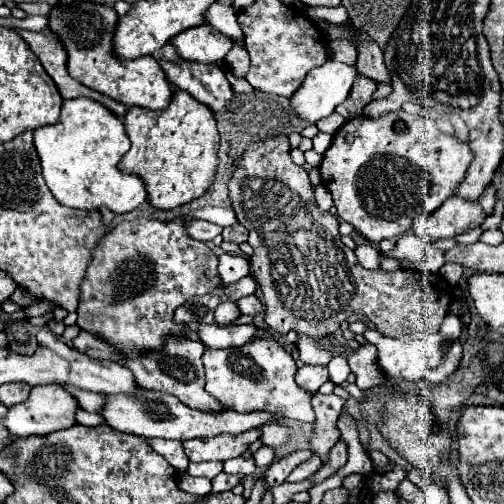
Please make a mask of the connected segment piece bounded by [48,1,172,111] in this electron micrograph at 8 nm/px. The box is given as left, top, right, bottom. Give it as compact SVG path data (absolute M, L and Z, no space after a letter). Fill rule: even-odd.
M72 3L56 5L52 9L48 29L60 37L68 53L68 71L82 85L112 97L114 101L124 103L126 107L144 107L144 109L164 109L172 99L172 87L154 57L138 57L134 61L118 61L112 53L112 35L118 21L118 15L108 5L96 3Z

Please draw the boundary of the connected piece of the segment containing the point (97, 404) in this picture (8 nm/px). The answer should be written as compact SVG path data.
M64 385L66 391L76 397L78 405L84 409L84 411L92 411L92 413L98 413L100 407L104 405L104 397L102 395L96 395L96 393L90 393L90 391L80 391L80 389L74 389L72 385Z

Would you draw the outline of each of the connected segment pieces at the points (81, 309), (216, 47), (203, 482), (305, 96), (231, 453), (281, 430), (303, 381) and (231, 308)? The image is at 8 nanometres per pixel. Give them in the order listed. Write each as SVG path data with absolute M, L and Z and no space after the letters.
M200 207L172 221L132 219L110 229L96 243L92 263L80 283L76 325L100 335L124 355L156 351L164 347L166 337L184 337L186 325L174 321L174 311L192 295L210 293L220 285L218 257L196 257L196 241L186 235L186 223L192 219L221 220L223 228L237 222L232 209Z
M200 25L184 31L184 35L172 39L172 45L182 59L200 63L222 61L232 49L232 41L210 25Z
M180 473L180 479L178 479L178 483L180 483L180 489L182 491L186 491L186 493L194 493L194 495L208 495L208 493L212 493L212 485L210 485L210 481L208 479L202 479L202 477L188 477L186 473Z
M326 61L324 65L312 69L308 79L300 85L300 91L290 97L296 117L308 123L328 117L334 107L348 97L356 75L358 71L354 65L340 61Z
M252 429L240 435L216 435L210 439L184 441L182 447L192 463L228 461L228 459L244 455L250 443L254 443L256 439L260 439L260 429Z
M272 419L268 425L262 427L262 441L268 447L276 447L276 445L284 445L288 441L288 429L278 425L276 419Z
M302 365L296 373L296 383L304 387L310 395L314 395L322 383L328 381L328 369L326 367L312 367L312 365Z
M222 303L216 309L216 323L228 325L238 317L238 303Z

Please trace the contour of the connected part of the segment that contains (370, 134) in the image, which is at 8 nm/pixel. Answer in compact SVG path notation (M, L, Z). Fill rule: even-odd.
M392 111L380 115L378 119L360 115L346 121L324 153L320 175L322 185L334 197L338 217L352 223L354 229L362 233L370 243L380 243L382 239L404 235L420 215L436 211L448 197L452 197L456 187L464 179L470 161L472 151L468 143L460 143L456 137L442 133L432 119L424 119L420 115L404 111Z

